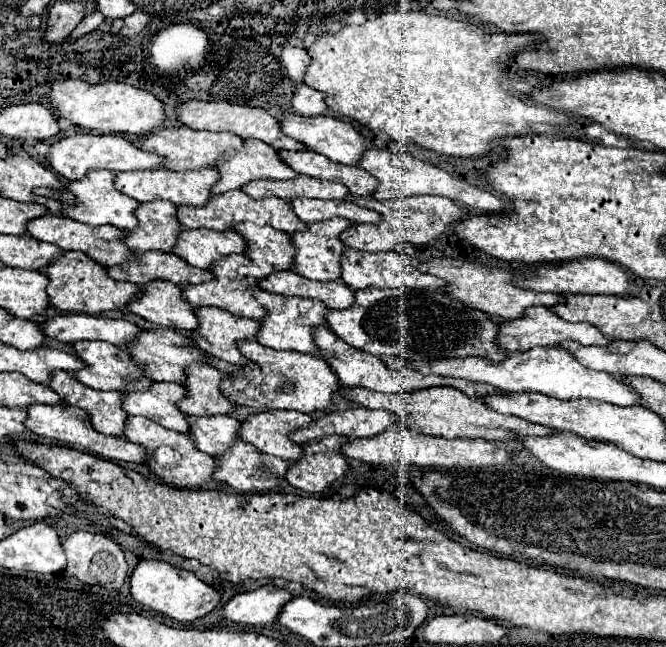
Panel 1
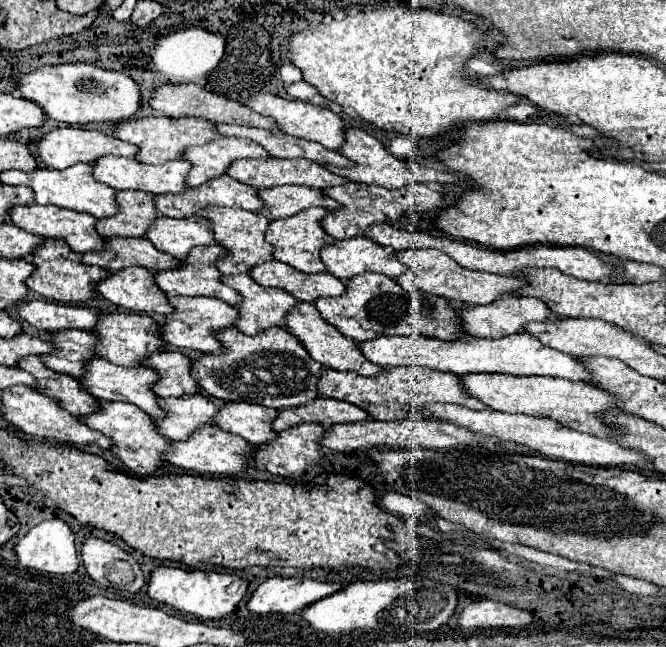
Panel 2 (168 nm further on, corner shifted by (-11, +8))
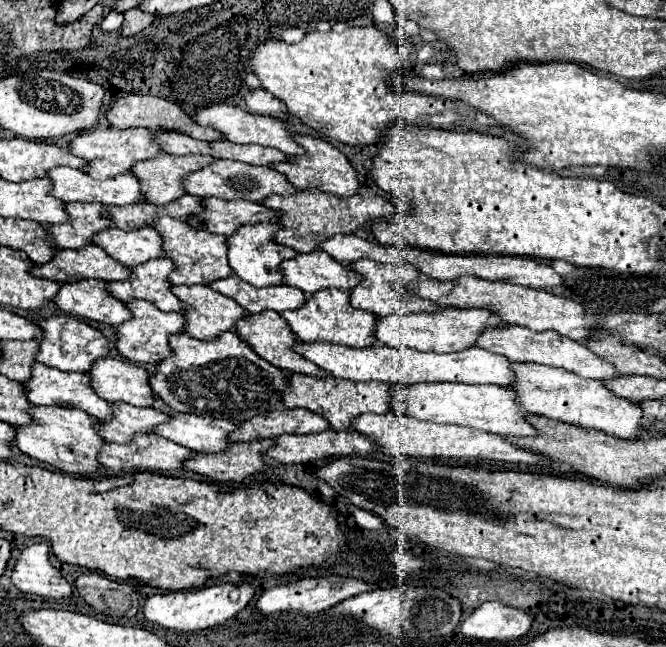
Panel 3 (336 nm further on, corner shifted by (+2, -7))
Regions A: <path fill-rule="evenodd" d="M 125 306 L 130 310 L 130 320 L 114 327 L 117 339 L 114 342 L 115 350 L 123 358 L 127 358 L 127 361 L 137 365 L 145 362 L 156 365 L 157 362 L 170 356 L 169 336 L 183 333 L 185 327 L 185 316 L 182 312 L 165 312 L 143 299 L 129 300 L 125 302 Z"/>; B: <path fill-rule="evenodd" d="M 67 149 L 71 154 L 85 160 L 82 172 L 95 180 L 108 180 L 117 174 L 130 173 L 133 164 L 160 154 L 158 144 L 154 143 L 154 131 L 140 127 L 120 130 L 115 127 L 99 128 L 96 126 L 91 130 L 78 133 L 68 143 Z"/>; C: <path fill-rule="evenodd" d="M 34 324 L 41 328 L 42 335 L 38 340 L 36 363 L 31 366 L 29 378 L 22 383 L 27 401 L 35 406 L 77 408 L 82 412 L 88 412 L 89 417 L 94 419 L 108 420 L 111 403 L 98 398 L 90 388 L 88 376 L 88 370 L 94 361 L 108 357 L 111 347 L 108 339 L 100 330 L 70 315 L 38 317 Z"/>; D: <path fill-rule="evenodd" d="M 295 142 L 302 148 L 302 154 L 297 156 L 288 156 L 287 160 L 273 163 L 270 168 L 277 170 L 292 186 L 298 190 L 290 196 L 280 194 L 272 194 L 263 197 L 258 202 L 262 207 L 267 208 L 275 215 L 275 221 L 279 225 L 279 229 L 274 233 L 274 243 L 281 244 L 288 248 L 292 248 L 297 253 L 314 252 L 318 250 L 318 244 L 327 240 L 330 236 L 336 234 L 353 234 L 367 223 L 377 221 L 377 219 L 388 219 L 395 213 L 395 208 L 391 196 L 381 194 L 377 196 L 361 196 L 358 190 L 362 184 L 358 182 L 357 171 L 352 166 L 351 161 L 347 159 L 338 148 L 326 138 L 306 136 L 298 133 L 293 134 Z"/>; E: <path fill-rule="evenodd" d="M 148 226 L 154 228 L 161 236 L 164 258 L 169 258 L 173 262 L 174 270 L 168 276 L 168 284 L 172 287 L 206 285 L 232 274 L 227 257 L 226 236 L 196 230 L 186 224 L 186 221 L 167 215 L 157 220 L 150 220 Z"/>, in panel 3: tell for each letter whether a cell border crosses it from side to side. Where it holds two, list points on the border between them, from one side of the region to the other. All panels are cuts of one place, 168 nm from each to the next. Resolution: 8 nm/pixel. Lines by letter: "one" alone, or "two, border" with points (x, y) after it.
A: one
B: one
C: two, border (36, 362), (40, 361), (65, 371), (87, 373)
D: two, border (298, 190), (315, 186), (335, 195), (345, 196), (357, 193)
E: one

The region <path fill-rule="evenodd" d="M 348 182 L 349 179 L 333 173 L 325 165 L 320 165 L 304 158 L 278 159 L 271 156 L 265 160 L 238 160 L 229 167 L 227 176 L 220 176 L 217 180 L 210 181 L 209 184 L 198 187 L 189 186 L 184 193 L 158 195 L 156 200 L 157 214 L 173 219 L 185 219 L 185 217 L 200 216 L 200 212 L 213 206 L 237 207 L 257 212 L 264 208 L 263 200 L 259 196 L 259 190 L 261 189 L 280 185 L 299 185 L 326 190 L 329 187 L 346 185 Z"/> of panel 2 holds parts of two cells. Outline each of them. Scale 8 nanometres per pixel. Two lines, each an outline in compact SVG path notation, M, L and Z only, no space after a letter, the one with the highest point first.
M272 156L265 160L238 160L231 165L231 167L229 167L227 176L259 190L280 185L299 185L326 190L329 189L329 187L346 185L346 183L349 182L349 179L346 179L346 177L341 177L341 175L338 175L337 173L333 173L333 171L327 169L325 165L320 165L319 163L314 163L313 161L308 161L304 158L278 159L277 157Z
M220 176L217 180L210 181L209 184L198 187L189 186L184 193L165 193L157 196L157 214L173 219L185 219L185 217L200 216L200 212L213 206L237 207L247 211L261 211L264 208L263 200L259 196L259 189L240 183L229 176Z

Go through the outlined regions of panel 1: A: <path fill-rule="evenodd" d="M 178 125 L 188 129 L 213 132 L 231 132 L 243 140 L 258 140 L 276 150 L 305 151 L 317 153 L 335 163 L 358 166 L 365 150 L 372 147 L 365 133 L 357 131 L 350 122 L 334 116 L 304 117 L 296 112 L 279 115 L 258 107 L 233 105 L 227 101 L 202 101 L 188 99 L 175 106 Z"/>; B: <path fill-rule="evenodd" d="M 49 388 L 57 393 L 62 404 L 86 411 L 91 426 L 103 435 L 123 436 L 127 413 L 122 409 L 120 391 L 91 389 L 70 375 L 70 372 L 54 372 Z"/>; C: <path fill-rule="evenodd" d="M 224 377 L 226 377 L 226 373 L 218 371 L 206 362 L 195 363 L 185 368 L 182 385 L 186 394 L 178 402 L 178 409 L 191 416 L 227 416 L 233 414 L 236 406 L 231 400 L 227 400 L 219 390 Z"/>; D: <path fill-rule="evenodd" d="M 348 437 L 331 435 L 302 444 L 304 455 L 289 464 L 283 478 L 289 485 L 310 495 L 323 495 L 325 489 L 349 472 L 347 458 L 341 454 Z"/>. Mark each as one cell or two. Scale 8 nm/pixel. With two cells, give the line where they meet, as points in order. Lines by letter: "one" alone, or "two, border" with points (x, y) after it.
A: two, border (277, 115), (279, 128), (285, 134), (297, 140), (306, 149)
B: one
C: one
D: one

